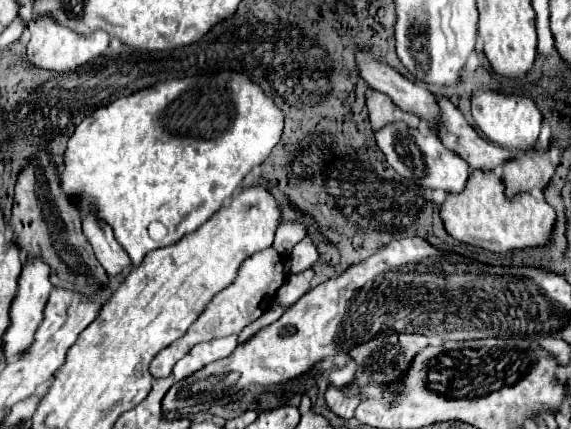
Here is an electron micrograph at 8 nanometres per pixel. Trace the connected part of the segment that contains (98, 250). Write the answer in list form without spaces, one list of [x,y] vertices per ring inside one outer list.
[[[81,214],[81,224],[87,242],[91,244],[97,260],[103,264],[109,276],[121,274],[131,266],[127,252],[119,246],[119,242],[115,242],[111,226],[103,226],[103,222],[95,222],[95,218],[83,218],[83,214]]]

